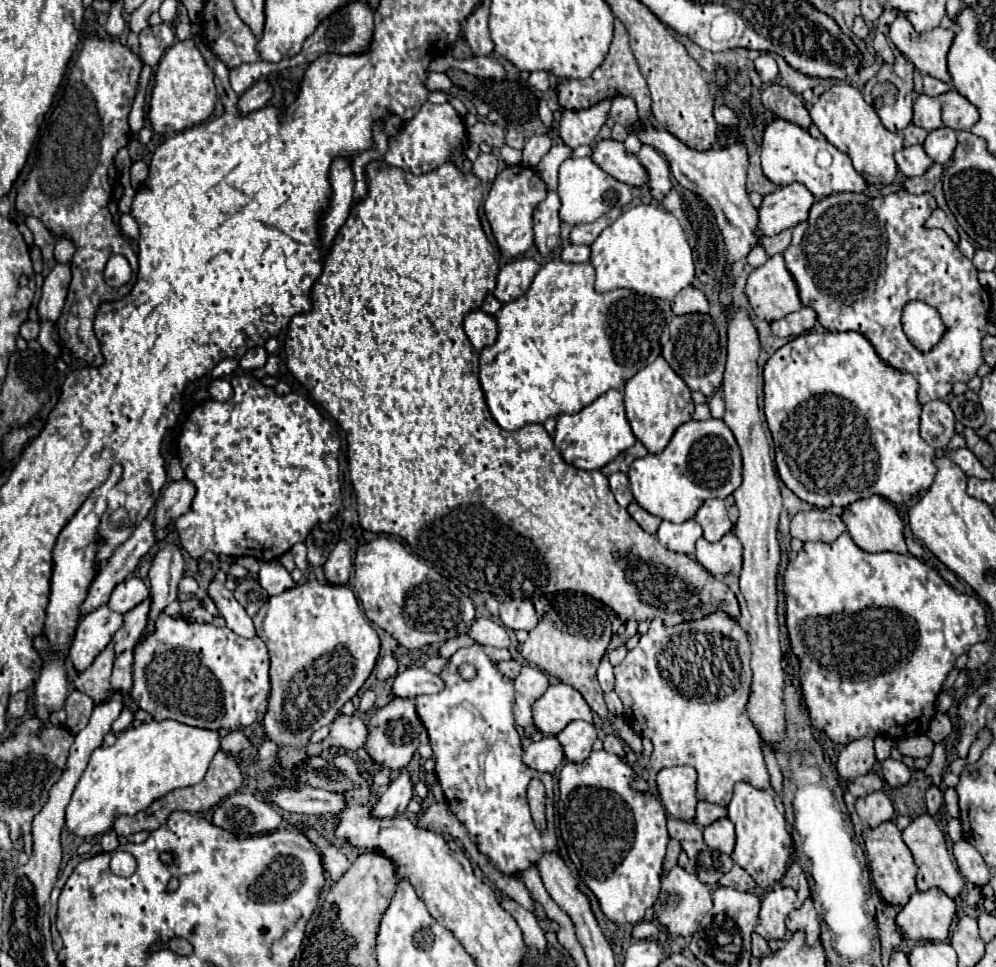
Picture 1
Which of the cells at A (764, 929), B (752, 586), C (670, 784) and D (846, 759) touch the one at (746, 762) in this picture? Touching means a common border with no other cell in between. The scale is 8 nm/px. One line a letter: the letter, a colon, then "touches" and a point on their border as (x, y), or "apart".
A: apart
B: touches (749, 691)
C: touches (684, 765)
D: apart

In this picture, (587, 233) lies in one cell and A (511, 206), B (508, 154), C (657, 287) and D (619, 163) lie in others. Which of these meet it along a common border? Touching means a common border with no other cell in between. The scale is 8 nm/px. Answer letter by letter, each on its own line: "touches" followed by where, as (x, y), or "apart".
A: apart
B: apart
C: touches (599, 234)
D: apart

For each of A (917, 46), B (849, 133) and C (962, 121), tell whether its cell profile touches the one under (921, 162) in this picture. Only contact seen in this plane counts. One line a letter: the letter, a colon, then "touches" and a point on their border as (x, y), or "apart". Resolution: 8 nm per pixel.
A: apart
B: touches (895, 160)
C: apart

